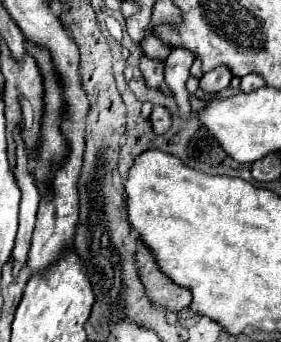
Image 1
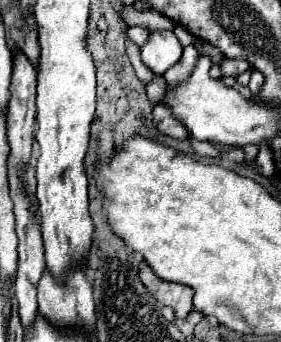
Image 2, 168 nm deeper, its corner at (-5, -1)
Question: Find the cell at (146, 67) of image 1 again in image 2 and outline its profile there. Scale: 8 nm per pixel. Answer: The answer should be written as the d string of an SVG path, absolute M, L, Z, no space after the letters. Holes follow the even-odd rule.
M156 30L142 46L142 62L154 72L164 74L182 56L182 44L172 30Z

